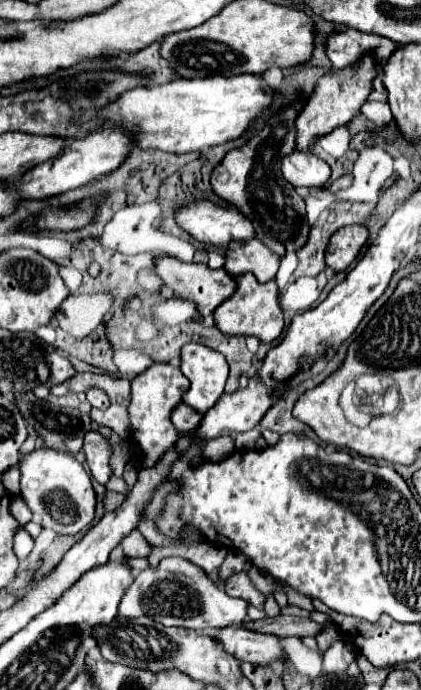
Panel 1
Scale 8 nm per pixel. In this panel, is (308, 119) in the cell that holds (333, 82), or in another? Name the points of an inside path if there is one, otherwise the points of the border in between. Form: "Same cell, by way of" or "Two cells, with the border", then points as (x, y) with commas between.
Same cell, by way of (316, 100)

